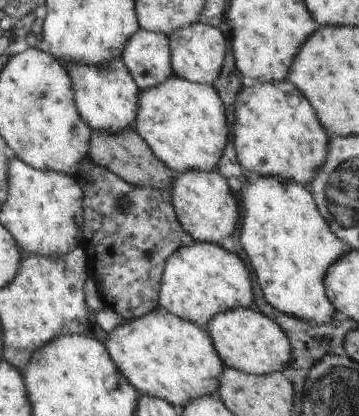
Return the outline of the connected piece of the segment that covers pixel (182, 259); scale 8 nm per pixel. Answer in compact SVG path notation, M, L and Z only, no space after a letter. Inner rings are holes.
M194 241L187 247L180 247L166 261L159 288L159 306L177 317L189 320L199 327L208 328L209 322L218 313L232 309L248 309L254 300L250 273L236 253L226 251L214 243Z

